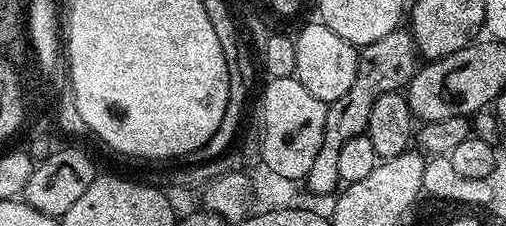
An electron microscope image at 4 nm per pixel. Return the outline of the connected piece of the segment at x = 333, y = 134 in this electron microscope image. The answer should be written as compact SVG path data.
M408 29L391 31L379 41L359 48L358 73L354 77L354 85L350 85L349 91L343 97L338 97L338 101L327 104L328 112L326 113L326 129L322 137L322 149L318 149L318 157L314 157L314 165L306 180L307 190L314 194L331 195L341 186L338 155L342 147L346 141L367 132L370 109L374 109L374 101L378 101L382 93L407 88L418 70L416 59L418 60L416 42L412 40L411 30Z

